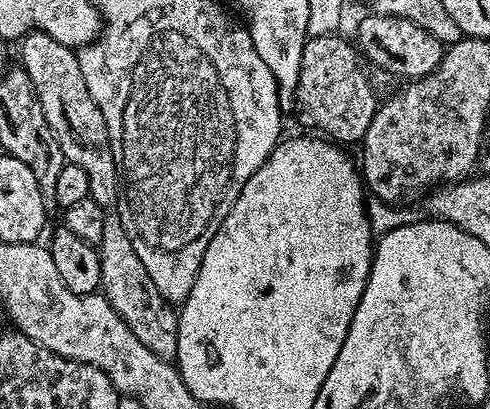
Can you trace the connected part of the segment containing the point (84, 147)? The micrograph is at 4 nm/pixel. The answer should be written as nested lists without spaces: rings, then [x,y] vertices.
[[[31,30],[29,34],[21,39],[22,45],[22,62],[21,69],[28,72],[32,84],[36,88],[36,96],[44,108],[44,116],[48,120],[48,128],[52,128],[52,136],[56,136],[56,144],[60,144],[60,152],[64,152],[67,162],[77,164],[84,168],[88,175],[88,192],[90,198],[100,204],[100,208],[107,213],[104,220],[104,236],[100,236],[97,242],[98,255],[100,256],[100,280],[102,281],[100,293],[116,308],[120,320],[128,324],[132,332],[136,332],[136,340],[144,344],[151,352],[156,352],[160,360],[165,362],[174,362],[178,357],[178,310],[171,303],[160,296],[156,284],[152,284],[152,279],[148,277],[148,271],[144,269],[144,263],[141,262],[140,256],[136,256],[136,248],[132,248],[132,240],[128,240],[128,232],[118,215],[118,198],[122,194],[122,184],[118,180],[118,169],[116,160],[112,156],[112,144],[108,136],[108,124],[104,124],[104,116],[92,100],[92,95],[88,92],[88,84],[84,84],[84,72],[80,72],[77,53],[71,47],[60,44],[60,40],[52,40],[40,30]]]

